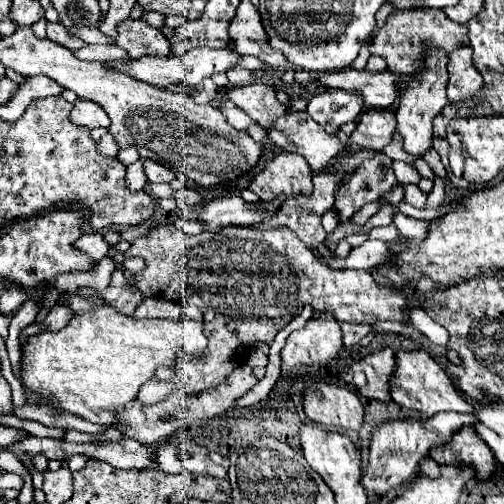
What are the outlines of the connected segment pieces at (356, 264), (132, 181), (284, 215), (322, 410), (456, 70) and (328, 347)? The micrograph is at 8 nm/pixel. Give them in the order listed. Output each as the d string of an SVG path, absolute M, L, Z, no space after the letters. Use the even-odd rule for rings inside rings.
M369 239L361 247L351 249L351 253L345 259L321 257L321 261L327 263L329 267L335 267L335 269L343 269L343 267L349 267L349 269L373 269L373 267L385 263L389 257L391 257L389 243L379 241L379 239Z
M139 159L137 163L127 167L127 187L131 191L139 191L147 185L147 175L145 175L145 167L143 167L143 159Z
M359 149L359 151L353 151L353 153L341 155L329 171L319 171L319 173L313 175L313 191L311 191L309 195L299 193L297 197L289 197L287 201L283 201L283 207L281 207L273 217L263 219L263 221L259 223L259 227L261 227L261 229L271 229L271 227L283 227L283 225L285 225L285 227L289 227L291 231L295 231L297 237L299 237L313 253L317 253L317 247L325 241L325 235L327 235L325 229L323 229L323 225L321 225L321 215L327 213L327 211L333 207L333 203L335 203L335 189L339 189L339 187L343 185L343 179L345 179L347 175L351 175L353 171L357 171L363 161L373 159L375 153L377 153L377 151L371 151L371 149Z
M317 383L305 391L305 413L323 427L359 431L363 427L363 405L353 389Z
M469 43L459 45L449 55L449 85L447 85L447 97L451 103L463 101L473 97L473 93L483 85L483 77L475 69L473 63L473 51Z
M321 313L317 319L311 319L301 331L293 331L287 337L287 345L281 351L282 376L287 376L289 372L303 367L303 365L308 367L331 365L339 357L339 351L343 349L339 335L341 335L341 327L339 327L337 319L331 317L331 313Z

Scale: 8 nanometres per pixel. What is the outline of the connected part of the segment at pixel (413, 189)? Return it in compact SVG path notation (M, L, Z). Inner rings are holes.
M403 183L403 201L405 203L409 203L409 205L413 205L413 207L417 207L417 209L423 209L425 207L425 199L427 199L427 195L425 193L421 193L419 189L417 189L417 185L407 185L407 183Z

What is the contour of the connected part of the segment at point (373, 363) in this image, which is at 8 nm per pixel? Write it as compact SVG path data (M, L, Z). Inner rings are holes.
M387 347L379 353L367 355L361 361L353 363L347 371L341 371L339 379L345 381L347 385L351 385L359 395L367 397L367 399L377 399L377 401L391 401L391 377L395 375L395 353Z

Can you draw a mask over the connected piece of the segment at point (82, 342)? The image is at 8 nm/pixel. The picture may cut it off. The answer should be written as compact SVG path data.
M103 305L87 315L75 315L61 331L43 331L33 335L23 349L23 385L43 395L49 405L79 415L91 423L115 425L125 405L137 397L145 381L155 379L159 367L175 369L181 353L187 353L193 363L199 363L207 347L205 321L169 321L169 319L133 319L119 315L111 305Z

